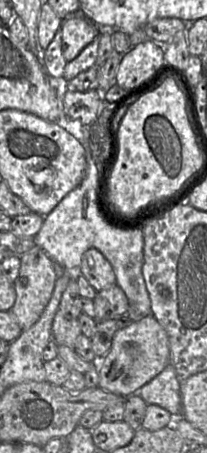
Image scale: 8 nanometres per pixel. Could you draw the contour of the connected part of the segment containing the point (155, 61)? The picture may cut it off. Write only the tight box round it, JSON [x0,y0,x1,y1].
[116,40,171,90]

